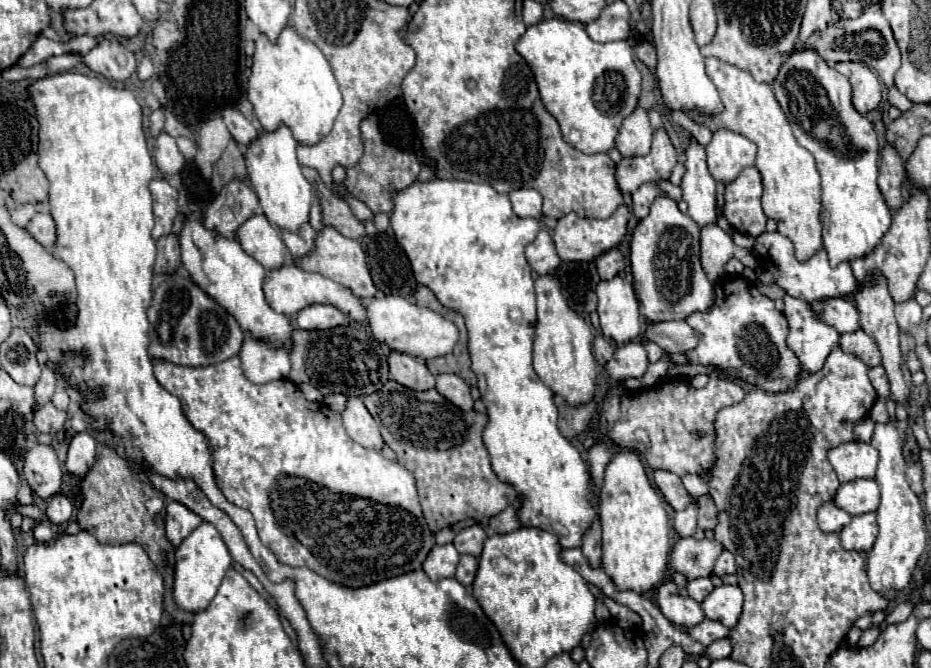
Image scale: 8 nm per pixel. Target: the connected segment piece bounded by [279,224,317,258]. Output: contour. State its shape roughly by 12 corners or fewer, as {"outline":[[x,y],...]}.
{"outline":[[303,224],[299,234],[281,232],[293,258],[311,254],[317,232]]}

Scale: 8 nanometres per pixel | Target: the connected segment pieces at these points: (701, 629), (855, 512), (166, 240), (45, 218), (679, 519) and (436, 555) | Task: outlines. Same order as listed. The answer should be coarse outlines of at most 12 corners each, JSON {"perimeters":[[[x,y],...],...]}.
{"perimeters":[[[705,618],[687,630],[693,640],[709,646],[725,638],[729,628]],[[853,480],[837,488],[833,502],[859,516],[879,506],[875,480]],[[173,234],[157,240],[155,272],[181,266],[179,242]],[[35,214],[27,232],[51,252],[55,222],[49,214]],[[695,504],[675,514],[673,528],[681,538],[695,534]],[[435,544],[423,562],[431,580],[453,578],[459,552]]]}

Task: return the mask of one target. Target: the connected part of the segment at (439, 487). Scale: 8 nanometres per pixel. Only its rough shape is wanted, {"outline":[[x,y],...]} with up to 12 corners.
{"outline":[[393,380],[363,402],[433,534],[515,502],[487,414]]}

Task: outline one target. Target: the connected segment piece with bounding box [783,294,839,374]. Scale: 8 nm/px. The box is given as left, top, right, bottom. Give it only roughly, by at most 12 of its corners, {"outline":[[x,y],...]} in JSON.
{"outline":[[785,294],[787,346],[801,370],[823,368],[839,332]]}

